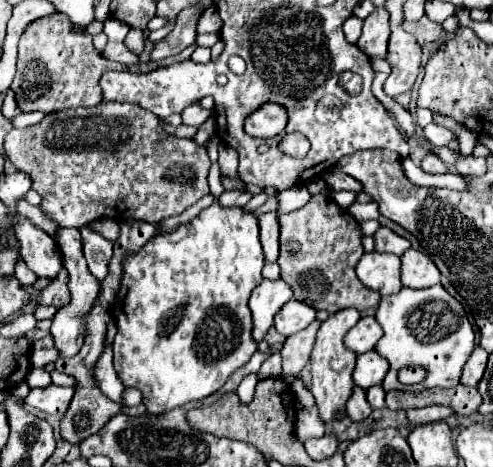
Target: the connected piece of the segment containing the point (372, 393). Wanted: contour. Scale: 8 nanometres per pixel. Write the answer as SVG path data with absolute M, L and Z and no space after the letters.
M373 386L367 390L367 400L373 408L383 408L385 406L385 390L381 386Z

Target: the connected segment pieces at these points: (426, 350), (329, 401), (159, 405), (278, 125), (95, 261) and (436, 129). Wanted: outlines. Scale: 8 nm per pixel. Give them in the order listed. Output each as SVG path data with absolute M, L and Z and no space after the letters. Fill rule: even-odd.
M441 284L431 288L401 288L401 292L383 296L375 314L383 328L383 338L375 350L389 362L389 372L383 380L385 390L421 392L427 388L453 388L461 380L463 366L475 348L475 332L461 302L457 302ZM405 366L425 366L427 378L419 384L401 384L397 372Z
M345 308L343 312L331 314L319 328L315 344L313 344L313 352L309 358L309 364L305 366L305 370L301 372L301 378L305 382L305 386L311 390L311 394L315 396L315 404L319 408L319 418L323 424L331 422L337 410L345 408L347 398L351 396L351 388L353 388L353 368L355 368L355 358L357 354L351 352L349 348L343 346L343 336L347 334L349 328L353 328L359 322L361 314L355 308ZM307 368L311 372L311 384L307 384Z
M219 202L201 210L191 222L171 232L155 234L139 252L123 258L121 290L111 314L117 324L113 362L121 382L141 390L143 404L149 406L149 396L153 398L153 414L159 416L187 402L215 394L227 378L257 352L247 300L263 278L263 262L257 216L243 208L223 208ZM167 324L173 326L171 332L165 328Z
M263 104L255 112L251 112L245 120L245 132L257 138L271 138L285 130L287 112L279 104Z
M81 228L83 238L83 252L89 262L89 272L95 276L97 282L101 282L107 276L107 262L113 252L113 242L99 236L97 232L89 228Z
M437 124L425 126L425 128L423 128L423 134L425 134L425 138L427 138L429 142L433 142L435 146L447 146L449 140L455 138L455 134L453 134L451 130L441 128L441 126L437 126Z

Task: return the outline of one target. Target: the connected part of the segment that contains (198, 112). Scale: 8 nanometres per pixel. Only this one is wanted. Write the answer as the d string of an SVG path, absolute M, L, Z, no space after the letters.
M199 102L187 106L187 108L181 112L183 124L187 124L187 126L201 126L203 122L207 122L207 120L211 118L211 114L213 114L213 112L207 110L207 108L203 108Z

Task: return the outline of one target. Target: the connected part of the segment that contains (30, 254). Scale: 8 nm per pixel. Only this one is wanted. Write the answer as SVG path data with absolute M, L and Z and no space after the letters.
M19 220L15 234L21 244L21 256L29 270L33 270L39 278L55 280L63 266L63 260L55 250L55 240L29 220Z

